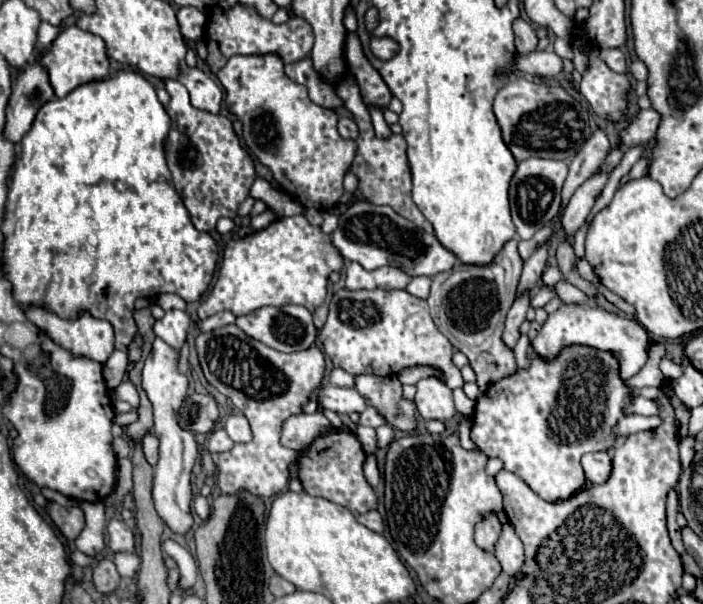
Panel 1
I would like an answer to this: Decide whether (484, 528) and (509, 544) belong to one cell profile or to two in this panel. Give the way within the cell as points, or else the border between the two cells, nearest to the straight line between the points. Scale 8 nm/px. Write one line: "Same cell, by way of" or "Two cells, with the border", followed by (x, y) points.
Two cells, with the border (495, 553), (496, 544), (498, 543), (498, 540), (500, 539), (502, 533), (502, 525)

